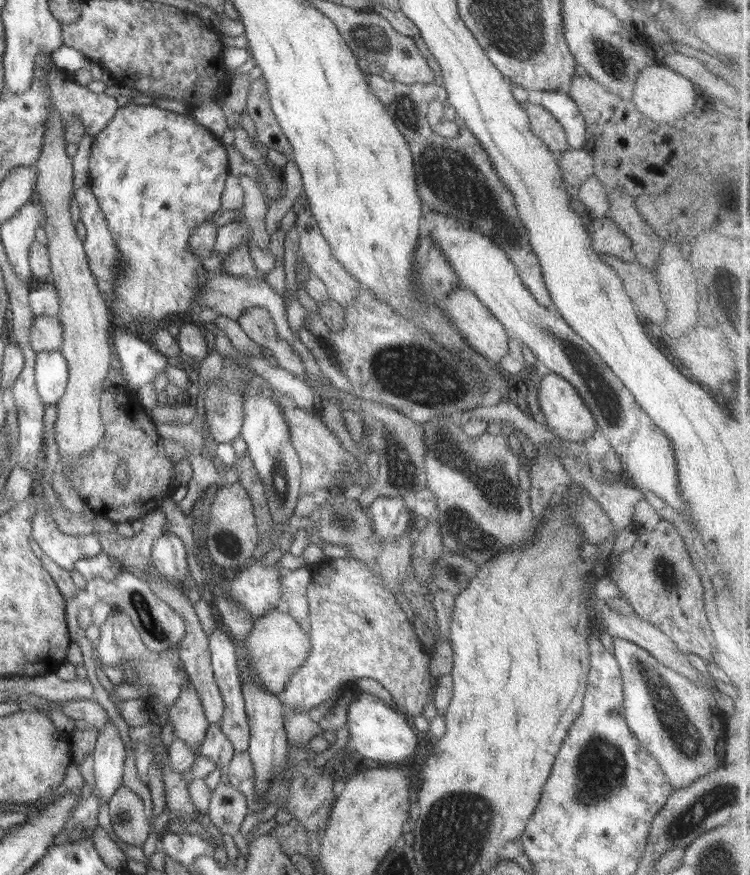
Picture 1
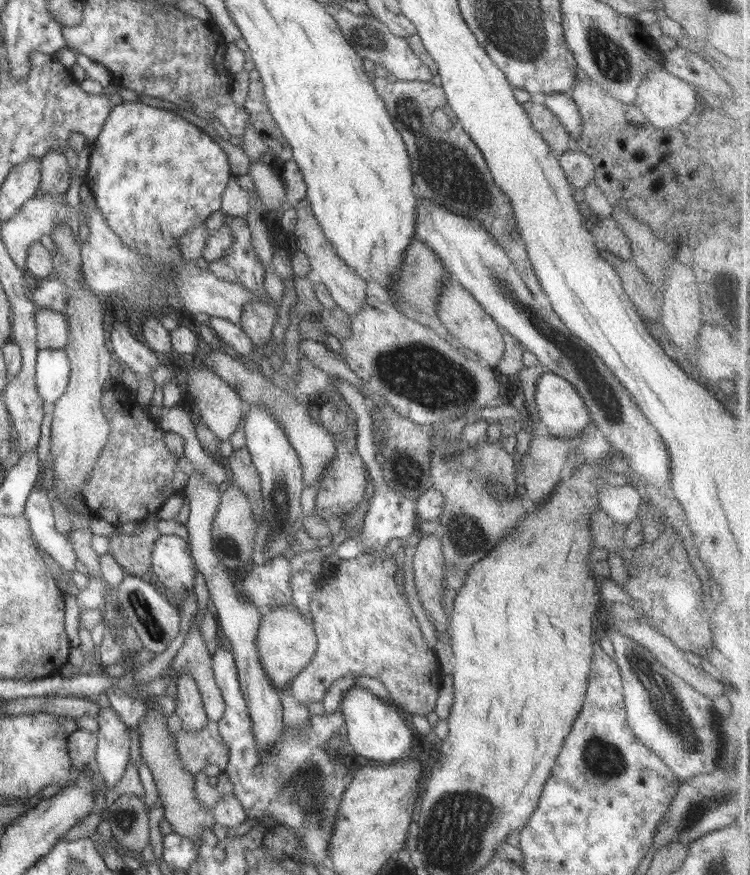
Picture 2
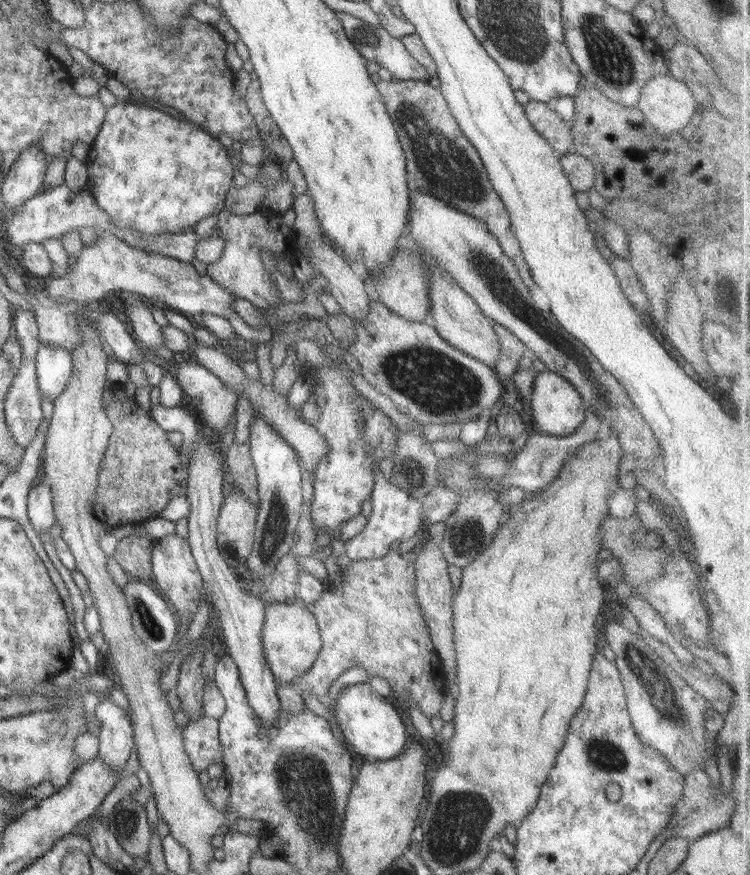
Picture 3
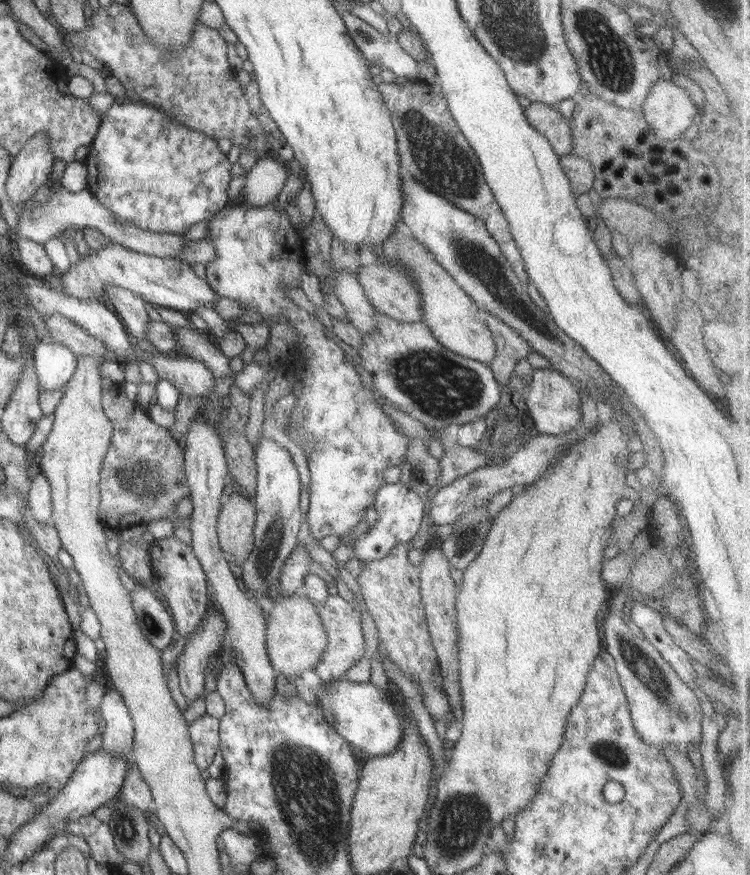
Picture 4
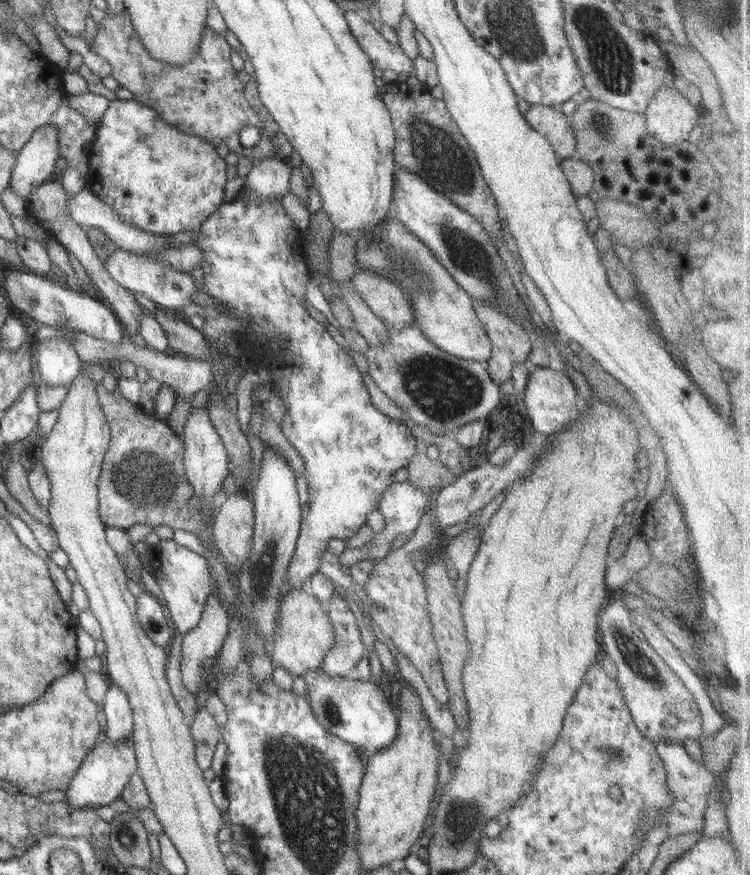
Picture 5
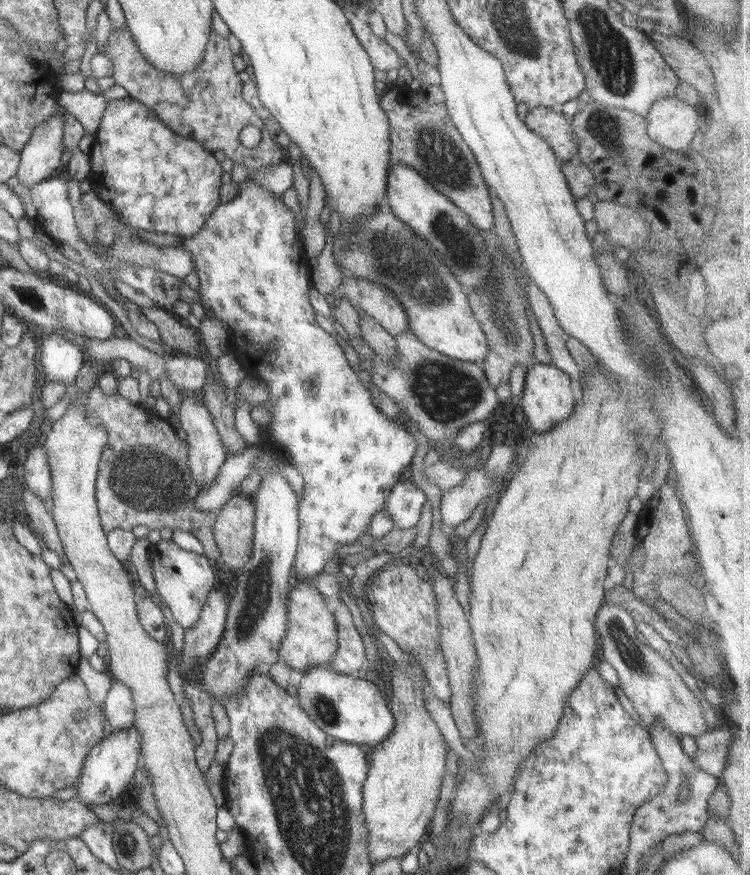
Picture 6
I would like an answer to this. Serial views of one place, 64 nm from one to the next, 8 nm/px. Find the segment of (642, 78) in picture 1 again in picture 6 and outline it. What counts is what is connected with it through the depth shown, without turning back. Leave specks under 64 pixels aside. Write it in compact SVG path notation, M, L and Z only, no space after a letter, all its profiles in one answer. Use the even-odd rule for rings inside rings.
M677 96L656 100L645 119L650 138L670 151L690 149L696 130L706 127L698 110Z

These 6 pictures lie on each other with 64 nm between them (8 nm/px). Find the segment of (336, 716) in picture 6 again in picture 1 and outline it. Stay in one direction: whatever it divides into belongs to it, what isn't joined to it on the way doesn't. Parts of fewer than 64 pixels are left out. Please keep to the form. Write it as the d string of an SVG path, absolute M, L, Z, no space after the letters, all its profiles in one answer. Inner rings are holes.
M355 690L352 702L348 702L347 722L351 746L363 761L388 764L390 762L403 763L414 756L418 746L416 732L408 726L404 714L396 707L388 706L380 697Z

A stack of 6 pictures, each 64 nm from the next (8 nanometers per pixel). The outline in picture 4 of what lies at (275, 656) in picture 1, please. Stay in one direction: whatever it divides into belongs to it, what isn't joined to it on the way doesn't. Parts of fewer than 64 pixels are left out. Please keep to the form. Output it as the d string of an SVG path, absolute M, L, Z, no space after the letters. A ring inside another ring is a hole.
M300 594L275 598L268 604L267 614L266 646L274 670L294 680L301 676L302 671L316 668L328 636L312 600Z

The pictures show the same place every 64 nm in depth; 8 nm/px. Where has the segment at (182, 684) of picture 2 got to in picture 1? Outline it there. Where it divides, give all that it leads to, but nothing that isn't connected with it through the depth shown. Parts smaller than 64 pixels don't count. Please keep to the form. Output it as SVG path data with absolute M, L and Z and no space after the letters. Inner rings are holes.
M186 682L178 700L169 706L166 715L175 738L186 742L191 750L198 750L202 738L206 736L209 722L192 682Z

